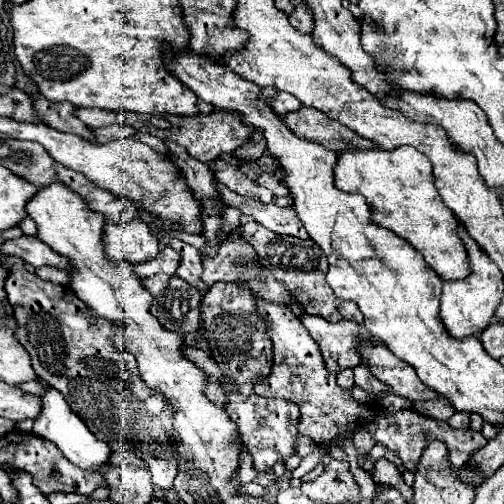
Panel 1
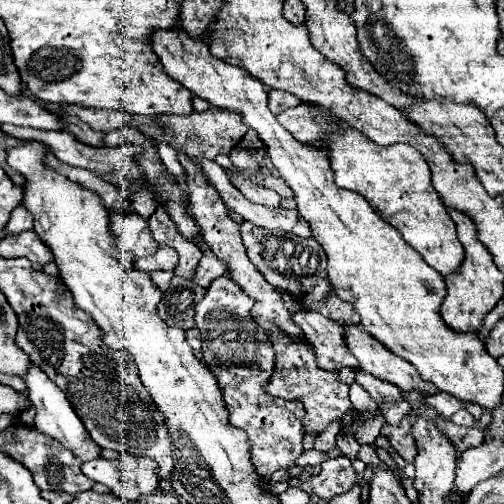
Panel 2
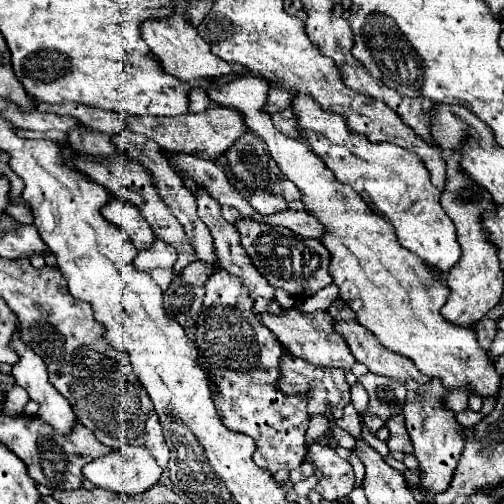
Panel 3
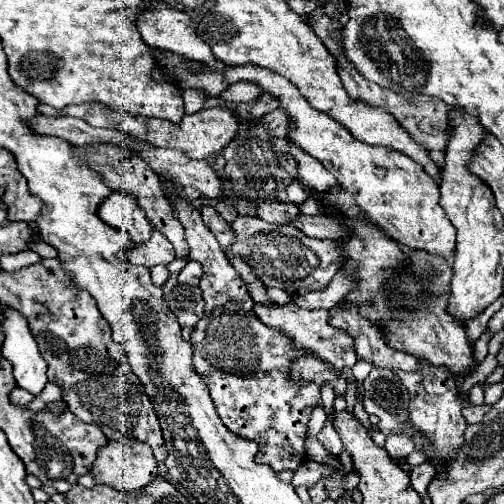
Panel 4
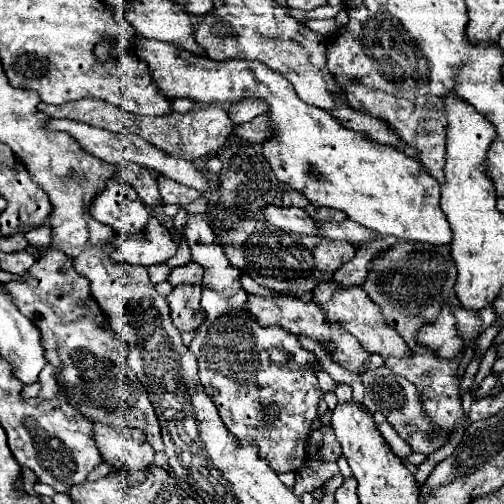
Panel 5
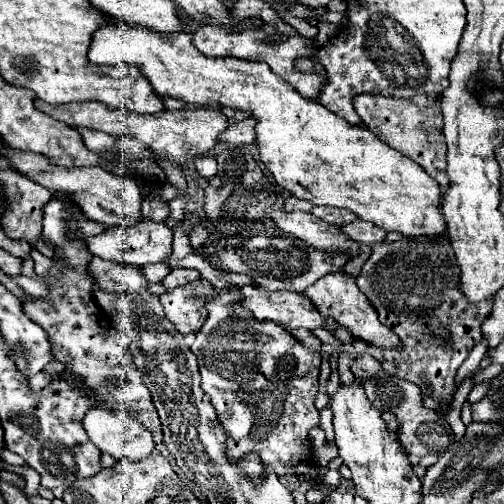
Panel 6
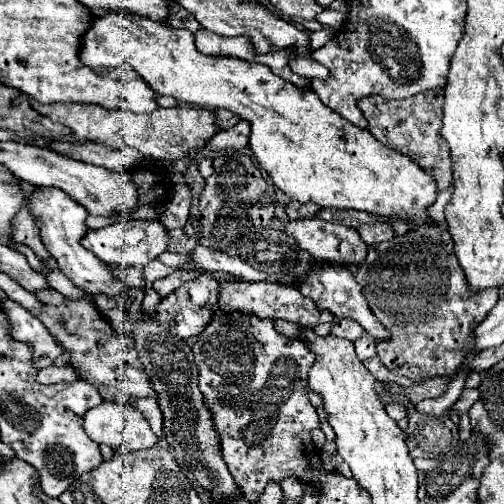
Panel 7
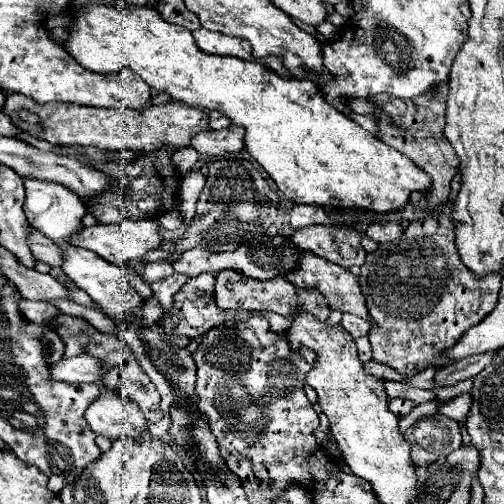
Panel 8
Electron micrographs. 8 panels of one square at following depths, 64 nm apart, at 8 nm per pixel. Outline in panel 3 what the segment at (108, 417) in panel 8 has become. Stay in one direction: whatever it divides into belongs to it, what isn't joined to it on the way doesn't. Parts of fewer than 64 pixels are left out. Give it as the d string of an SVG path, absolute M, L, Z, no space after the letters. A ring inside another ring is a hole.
M126 446L126 448L112 450L110 454L106 454L102 458L92 460L90 464L84 466L82 472L94 486L108 488L108 490L114 490L114 492L124 494L124 496L134 496L134 494L140 494L144 490L150 490L160 480L162 468L156 464L156 460L152 458L148 448L144 448L144 446Z

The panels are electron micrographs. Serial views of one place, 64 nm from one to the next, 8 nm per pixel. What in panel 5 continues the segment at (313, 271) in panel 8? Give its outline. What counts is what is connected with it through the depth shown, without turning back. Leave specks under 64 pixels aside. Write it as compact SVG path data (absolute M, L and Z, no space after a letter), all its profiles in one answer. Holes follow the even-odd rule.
M326 280L324 284L316 284L316 288L312 290L312 300L316 304L320 304L320 308L326 310L326 318L330 322L338 322L346 332L350 332L352 336L358 338L358 342L362 344L364 350L368 350L370 354L378 352L384 358L388 356L410 356L410 350L406 346L406 342L398 336L396 330L392 330L386 320L382 318L380 308L376 308L376 304L366 296L366 292L360 286L350 286L350 288L342 288L338 282L334 280Z

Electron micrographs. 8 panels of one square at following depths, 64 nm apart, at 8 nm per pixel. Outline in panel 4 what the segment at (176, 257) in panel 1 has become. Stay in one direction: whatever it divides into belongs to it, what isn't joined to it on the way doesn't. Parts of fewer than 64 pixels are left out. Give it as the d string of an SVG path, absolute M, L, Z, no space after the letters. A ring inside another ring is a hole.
M152 228L150 240L144 244L134 244L134 248L126 250L126 256L130 264L152 268L156 264L170 264L176 254L168 238L162 232L156 232L156 228Z

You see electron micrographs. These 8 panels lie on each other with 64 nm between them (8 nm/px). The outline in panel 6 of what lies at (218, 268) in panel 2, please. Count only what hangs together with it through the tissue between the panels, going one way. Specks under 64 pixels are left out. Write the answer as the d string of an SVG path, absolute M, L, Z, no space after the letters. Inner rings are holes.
M174 268L164 280L162 280L162 286L166 290L172 290L176 286L182 286L182 284L190 284L194 280L200 278L200 272L198 270L190 270L190 268Z

